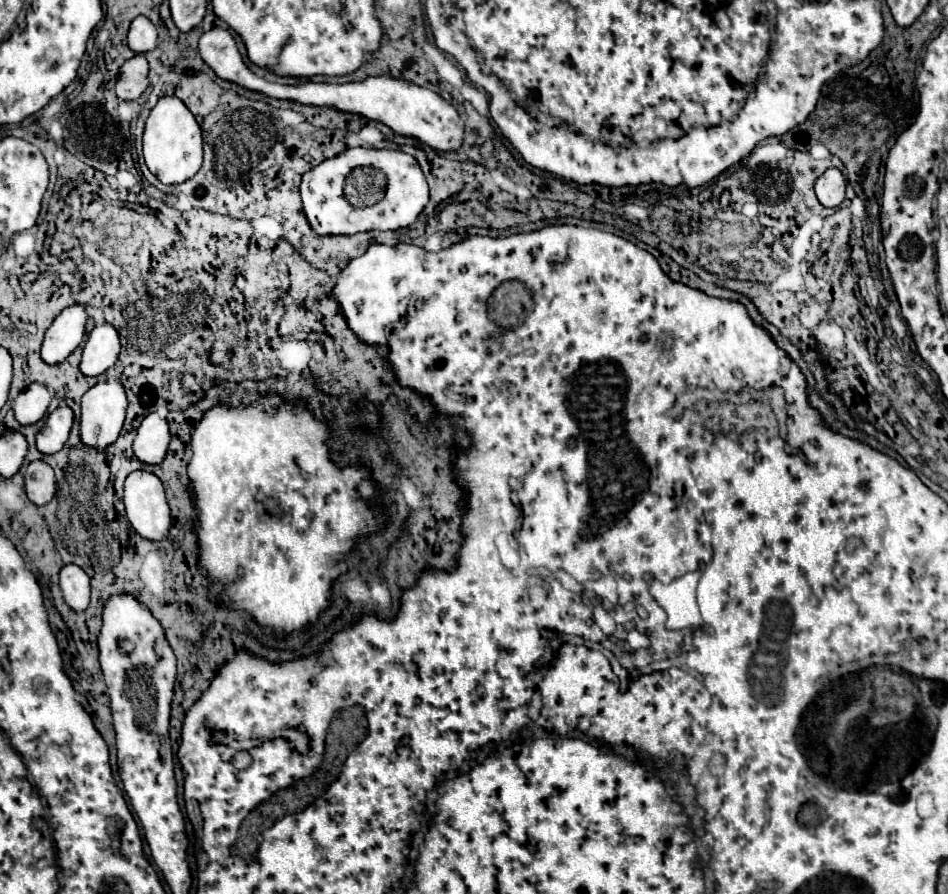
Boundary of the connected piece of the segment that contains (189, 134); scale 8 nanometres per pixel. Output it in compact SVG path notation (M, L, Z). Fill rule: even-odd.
M162 97L144 125L142 137L144 161L164 185L176 185L192 179L202 167L202 131L194 115L178 97Z

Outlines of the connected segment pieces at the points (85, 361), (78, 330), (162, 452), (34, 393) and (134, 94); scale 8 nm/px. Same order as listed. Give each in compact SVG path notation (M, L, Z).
M110 323L96 325L86 339L80 361L80 373L86 377L102 375L118 361L118 353L120 341L116 329Z
M72 305L64 309L54 323L48 327L40 357L48 365L58 365L82 343L86 325L86 311L82 305Z
M150 413L138 427L134 439L134 455L144 465L160 465L166 457L170 443L170 431L166 419L158 413Z
M32 383L12 401L12 411L20 425L34 425L44 417L48 405L50 405L50 395L46 387Z
M134 55L128 59L118 73L116 81L116 95L120 99L138 99L148 87L148 61L144 55Z

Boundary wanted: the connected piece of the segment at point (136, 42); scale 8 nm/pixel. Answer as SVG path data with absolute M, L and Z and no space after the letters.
M136 17L128 31L128 47L134 53L146 53L156 47L156 41L158 35L152 21L148 17Z

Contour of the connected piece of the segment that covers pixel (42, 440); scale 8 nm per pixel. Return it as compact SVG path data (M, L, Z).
M58 407L54 413L50 413L36 435L38 451L44 455L58 453L68 441L72 421L74 421L74 413L70 407Z

